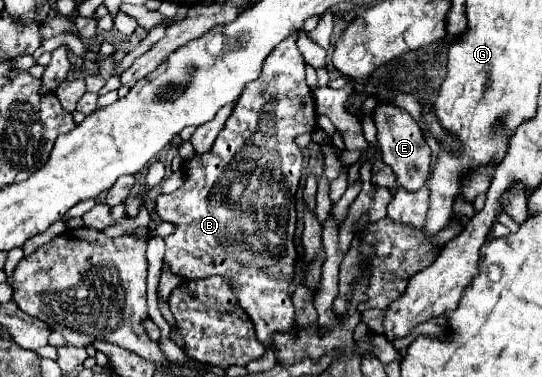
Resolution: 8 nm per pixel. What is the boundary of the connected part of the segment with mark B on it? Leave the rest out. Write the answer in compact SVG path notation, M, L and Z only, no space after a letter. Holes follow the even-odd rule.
M292 34L290 38L282 40L274 50L272 54L268 56L268 60L264 62L264 68L262 68L262 74L260 78L256 78L252 84L248 84L248 88L244 88L244 92L240 94L240 100L236 102L230 118L226 120L222 132L218 134L214 146L210 152L206 154L200 154L196 156L194 160L190 162L184 162L184 174L186 174L186 182L182 188L178 188L176 192L168 194L168 196L158 196L156 198L156 212L162 220L168 220L168 222L174 222L176 224L176 232L166 236L166 256L164 256L164 264L168 264L170 272L184 278L184 280L198 280L198 278L208 278L208 276L224 276L230 284L232 284L232 290L236 292L236 298L238 298L238 304L242 306L242 310L250 316L254 328L256 328L256 338L270 346L272 344L272 336L276 332L294 332L294 326L296 326L296 320L294 320L294 306L292 306L292 300L288 296L288 286L290 286L290 280L294 276L294 260L296 260L296 250L294 250L294 230L296 230L296 210L294 210L294 196L296 196L296 188L298 188L298 182L300 182L300 176L302 176L302 152L300 148L294 144L294 138L298 134L304 134L304 132L312 132L316 128L316 104L314 104L314 96L312 96L312 90L308 88L306 84L306 78L304 78L304 58L302 54L298 52L296 48L296 34ZM228 246L244 246L244 248L252 248L252 250L246 250L246 252L252 252L252 258L244 258L244 250L242 248L228 248Z

